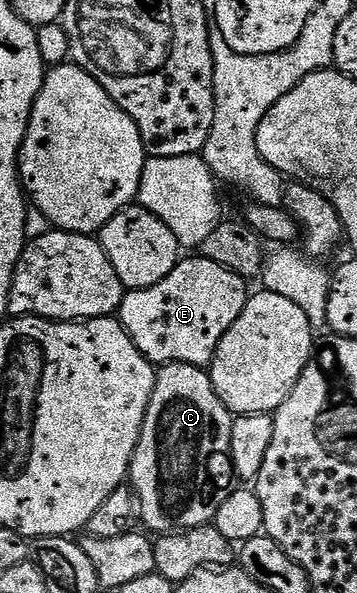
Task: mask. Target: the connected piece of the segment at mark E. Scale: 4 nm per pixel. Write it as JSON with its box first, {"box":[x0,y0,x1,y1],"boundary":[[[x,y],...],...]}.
{"box":[116,258,248,369],"boundary":[[[183,258],[164,281],[148,289],[126,291],[116,315],[149,363],[187,363],[206,369],[214,360],[220,337],[228,333],[232,321],[244,309],[248,298],[246,283],[243,276],[211,259]]]}

